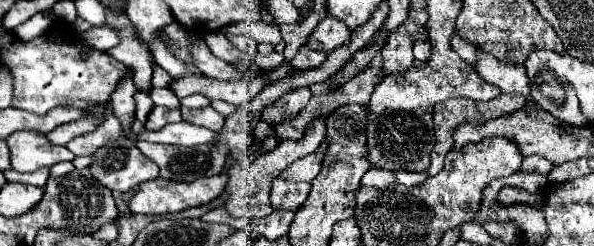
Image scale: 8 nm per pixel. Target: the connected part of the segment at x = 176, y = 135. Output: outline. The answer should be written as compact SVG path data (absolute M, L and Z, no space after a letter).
M188 122L168 124L158 132L144 130L138 138L158 144L178 144L178 146L200 146L200 144L212 144L216 140L216 132L204 130L200 126L192 126Z

